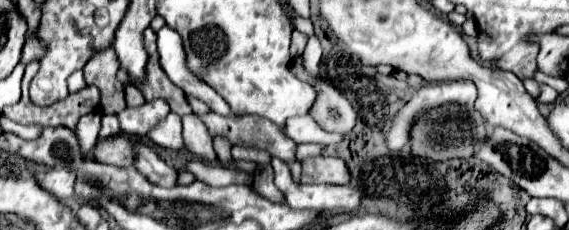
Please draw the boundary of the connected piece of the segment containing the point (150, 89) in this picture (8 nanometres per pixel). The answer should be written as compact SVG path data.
M150 27L143 32L144 46L149 52L149 64L147 64L147 80L143 84L143 88L139 88L145 96L147 102L155 100L155 98L165 98L171 104L171 112L175 114L189 114L191 106L187 104L187 98L183 94L183 90L179 86L175 86L165 72L161 72L159 68L159 60L157 60L157 35Z

